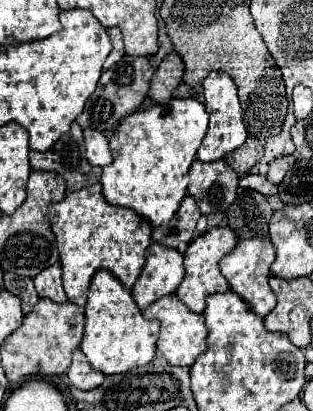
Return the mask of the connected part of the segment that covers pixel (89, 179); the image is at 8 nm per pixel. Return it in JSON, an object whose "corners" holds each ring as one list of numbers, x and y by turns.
{"corners":[[77,122,71,124,73,134,67,132,63,134,53,148,47,152,29,152,31,168,33,170,51,170,63,176,67,190,81,190,85,186,97,184,101,180,101,168,91,166,83,154,83,130]]}

